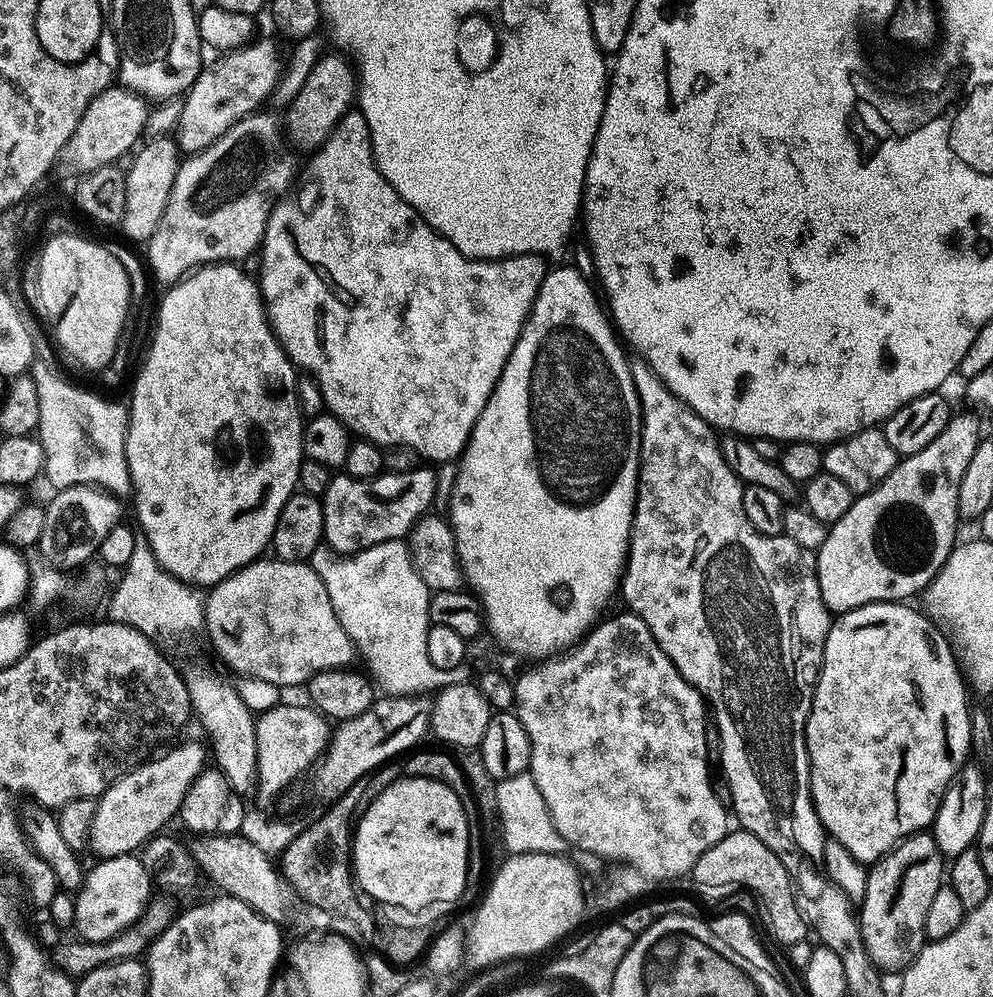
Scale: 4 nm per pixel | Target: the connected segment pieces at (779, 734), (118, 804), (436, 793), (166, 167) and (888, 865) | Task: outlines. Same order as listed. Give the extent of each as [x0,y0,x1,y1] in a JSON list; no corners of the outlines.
[[622,358,833,881],[87,742,207,858],[352,775,468,908],[118,139,182,242],[858,831,945,973]]

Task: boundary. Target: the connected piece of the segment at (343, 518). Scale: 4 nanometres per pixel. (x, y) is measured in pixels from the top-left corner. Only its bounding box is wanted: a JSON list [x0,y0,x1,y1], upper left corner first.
[322,468,438,557]

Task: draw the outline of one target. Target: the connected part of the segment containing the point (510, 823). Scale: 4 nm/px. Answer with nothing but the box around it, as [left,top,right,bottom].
[496,770,570,854]

